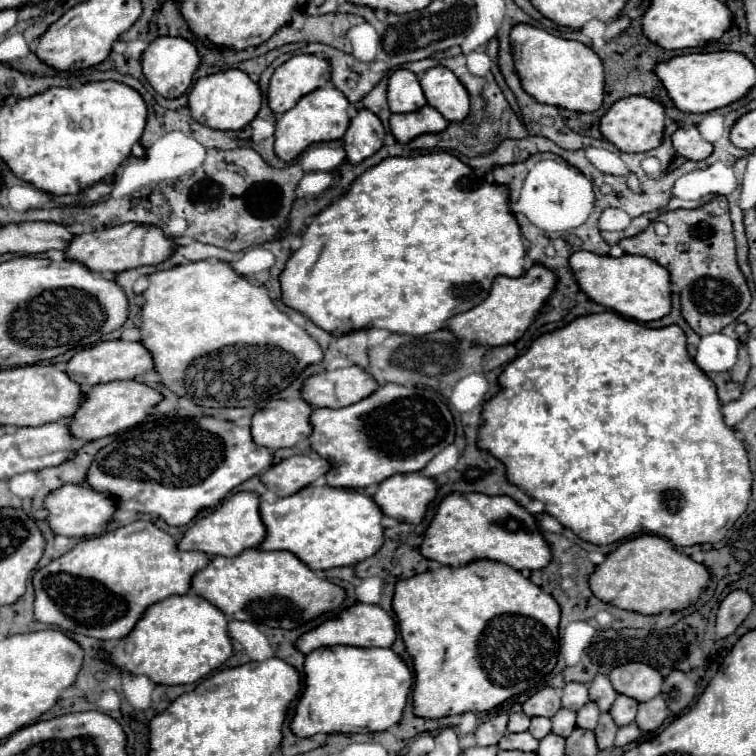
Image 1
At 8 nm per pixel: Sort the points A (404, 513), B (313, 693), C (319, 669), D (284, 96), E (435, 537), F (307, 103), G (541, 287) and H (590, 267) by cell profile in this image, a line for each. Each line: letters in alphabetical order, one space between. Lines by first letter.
A
B C
D
E
F
G
H

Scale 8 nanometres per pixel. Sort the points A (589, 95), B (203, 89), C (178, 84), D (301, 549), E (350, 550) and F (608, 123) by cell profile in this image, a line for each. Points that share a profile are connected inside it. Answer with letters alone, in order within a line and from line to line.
A
B
C
D E
F

